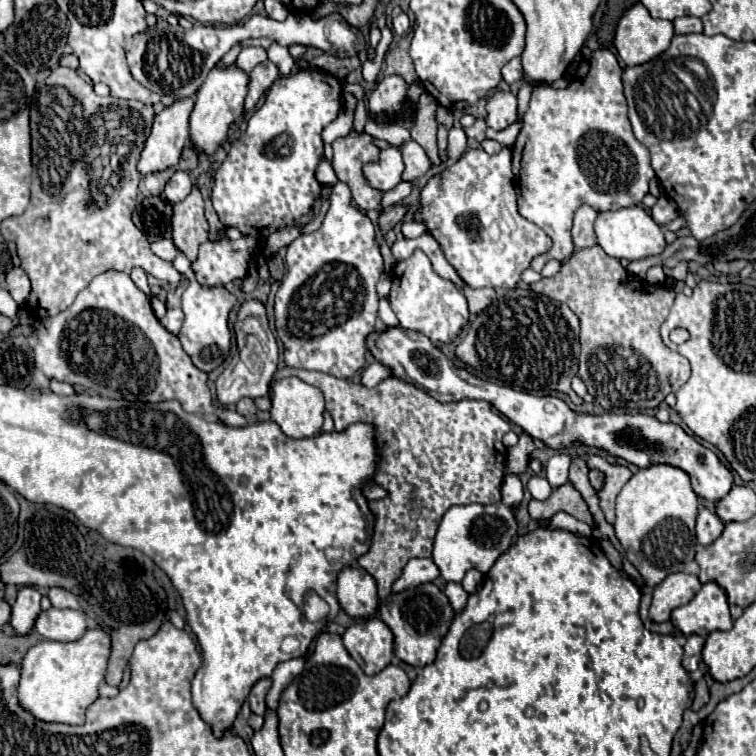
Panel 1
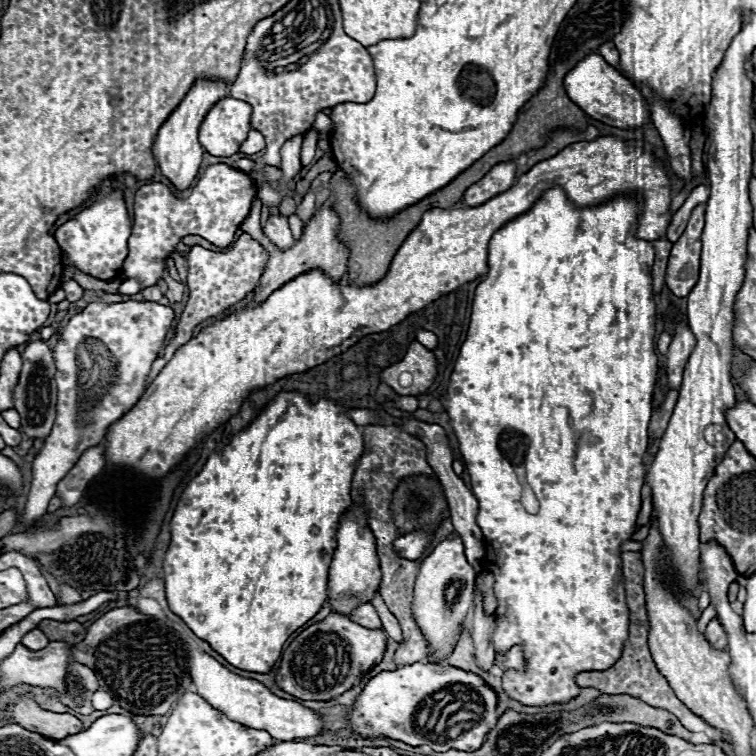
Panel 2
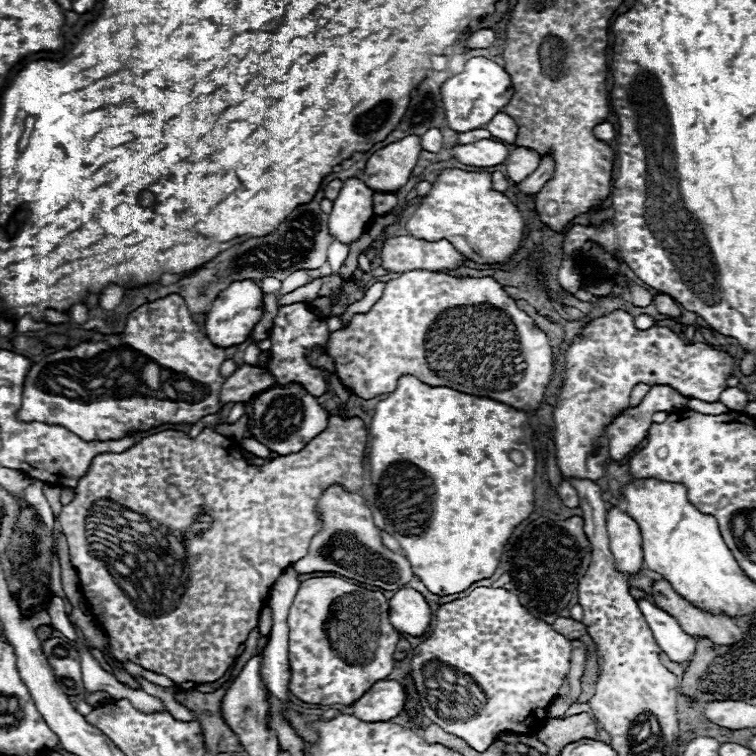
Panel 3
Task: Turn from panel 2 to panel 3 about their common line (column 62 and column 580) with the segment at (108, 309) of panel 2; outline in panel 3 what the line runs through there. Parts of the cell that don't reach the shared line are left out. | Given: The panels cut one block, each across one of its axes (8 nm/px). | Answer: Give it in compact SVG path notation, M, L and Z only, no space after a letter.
M612 310L604 316L592 318L578 336L572 340L564 358L564 382L558 390L554 406L554 442L556 442L556 460L564 478L588 478L598 480L604 476L604 464L610 456L610 442L606 436L606 426L620 416L630 406L630 392L636 384L666 384L686 398L714 402L728 388L726 380L736 370L734 360L728 352L714 350L708 344L684 344L676 332L666 326L652 326L648 330L638 330L634 316L624 310Z

